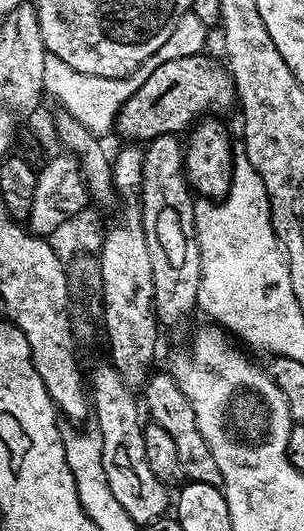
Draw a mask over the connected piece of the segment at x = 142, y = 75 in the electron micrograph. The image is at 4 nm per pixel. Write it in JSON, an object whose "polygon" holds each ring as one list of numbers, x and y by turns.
{"polygon":[[47,54,44,61,44,91,62,106,65,114,71,115,80,125,84,125,92,134,99,137,105,136,105,131,113,132,117,115,126,101,155,72,154,63,140,61,140,65,132,73,124,77,92,77,88,73,76,73,72,65,64,65,60,57]]}

